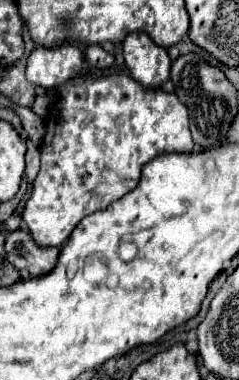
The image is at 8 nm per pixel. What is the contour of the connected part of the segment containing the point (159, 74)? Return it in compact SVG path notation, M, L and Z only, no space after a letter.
M146 32L128 34L122 44L122 56L130 76L144 88L160 88L170 78L170 64L166 50L150 40Z

